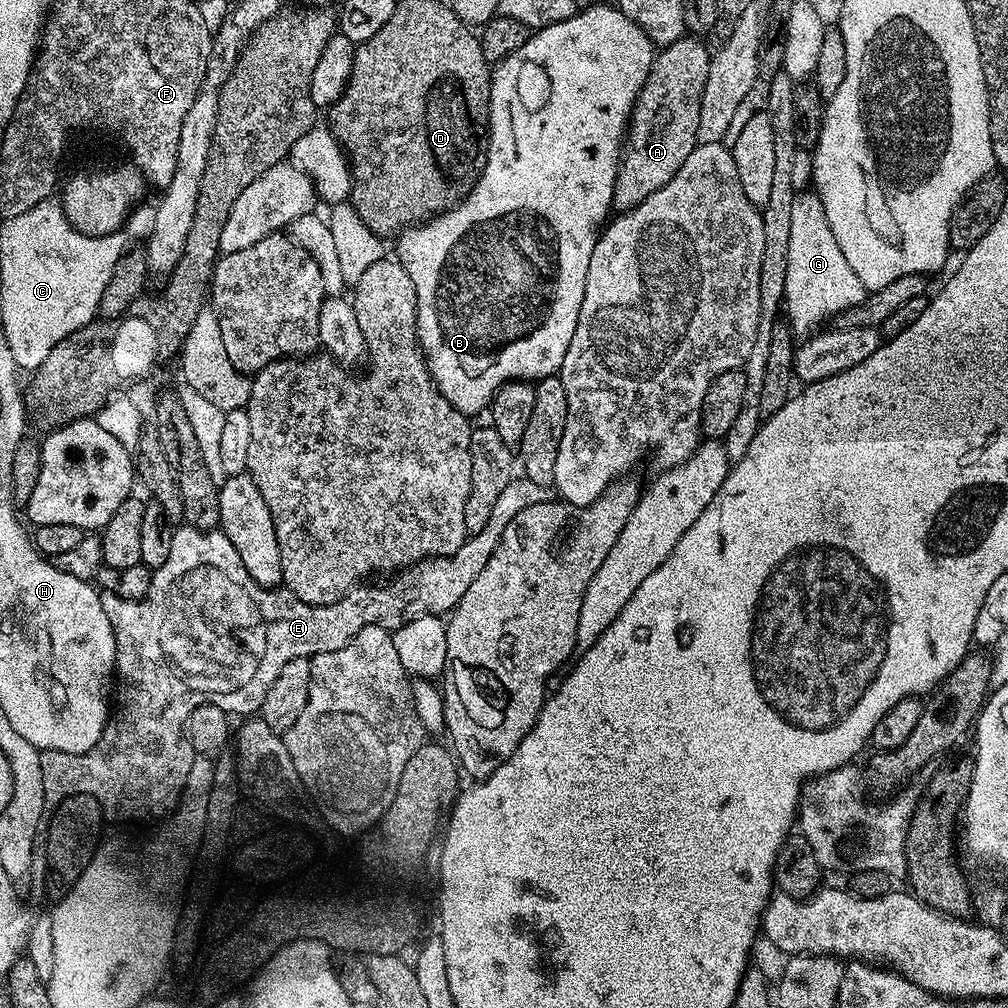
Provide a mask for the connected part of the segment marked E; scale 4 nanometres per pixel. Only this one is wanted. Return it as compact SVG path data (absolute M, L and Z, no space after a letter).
M523 474L517 475L510 482L506 482L506 490L502 490L498 502L494 502L494 510L486 526L471 533L463 546L452 556L432 556L408 568L399 569L389 579L393 579L389 584L372 584L369 588L353 586L334 604L307 604L298 599L293 592L258 586L258 582L254 582L254 578L246 574L242 558L232 558L228 562L230 566L222 574L244 590L252 608L258 614L264 632L262 654L258 656L256 664L286 666L286 662L294 658L311 658L318 653L333 652L344 648L354 638L354 634L358 634L358 630L362 630L368 624L395 630L419 616L451 613L462 598L462 594L470 590L470 582L478 578L482 566L490 562L490 554L494 554L502 538L502 530L510 526L510 518L514 518L518 510L526 510L526 506L538 506L538 502L550 502L553 498L554 492L551 487L538 486L538 482L530 482L530 478Z

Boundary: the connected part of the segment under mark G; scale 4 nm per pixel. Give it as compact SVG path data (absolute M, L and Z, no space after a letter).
M801 191L797 195L790 215L790 254L786 262L784 308L786 316L788 312L786 320L792 332L799 334L804 328L804 296L832 296L833 313L839 314L861 304L866 295L866 289L862 286L862 282L858 282L858 274L854 274L854 270L850 270L850 262L846 262L846 257L834 238L834 230L830 230L830 222L826 222L826 210L815 191Z

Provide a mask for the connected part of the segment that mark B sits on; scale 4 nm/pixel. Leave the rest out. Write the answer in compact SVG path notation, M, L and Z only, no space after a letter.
M608 4L581 7L576 15L566 18L566 22L533 31L523 46L495 65L490 86L488 153L484 173L459 204L453 204L447 212L399 233L395 241L395 255L406 274L410 274L410 282L414 282L416 333L420 349L428 361L436 389L459 412L473 414L483 408L485 411L498 389L511 380L535 382L559 373L566 358L566 350L570 350L570 338L574 338L574 326L578 326L578 310L582 310L582 294L586 294L586 270L590 270L590 254L594 254L596 239L600 236L602 225L609 219L608 212L613 211L612 195L620 169L628 122L632 118L632 107L636 105L638 94L650 74L653 59L652 39L630 18L626 18L619 7L613 5L612 8Z

